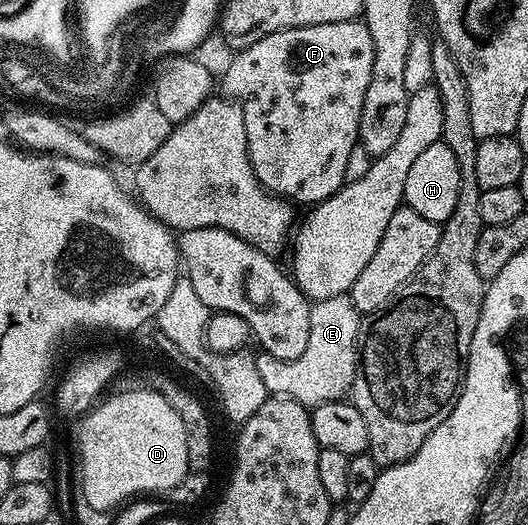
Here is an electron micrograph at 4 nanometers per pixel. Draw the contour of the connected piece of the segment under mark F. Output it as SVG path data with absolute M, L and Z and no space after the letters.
M356 19L353 21L342 21L341 23L321 23L317 27L293 27L285 31L273 31L273 35L265 35L265 39L257 39L257 43L253 43L249 47L238 50L234 54L235 57L227 65L227 70L223 73L223 81L221 77L221 89L228 98L238 99L243 107L243 114L245 115L245 139L247 140L247 150L249 151L249 163L253 167L253 175L265 186L268 193L275 194L276 197L283 198L284 201L290 201L296 206L307 205L306 207L314 207L320 201L329 199L340 187L345 183L345 166L349 160L349 155L353 151L353 147L359 144L359 124L361 123L361 103L365 103L365 87L369 87L369 79L373 75L373 39L369 37L369 31L362 20Z

